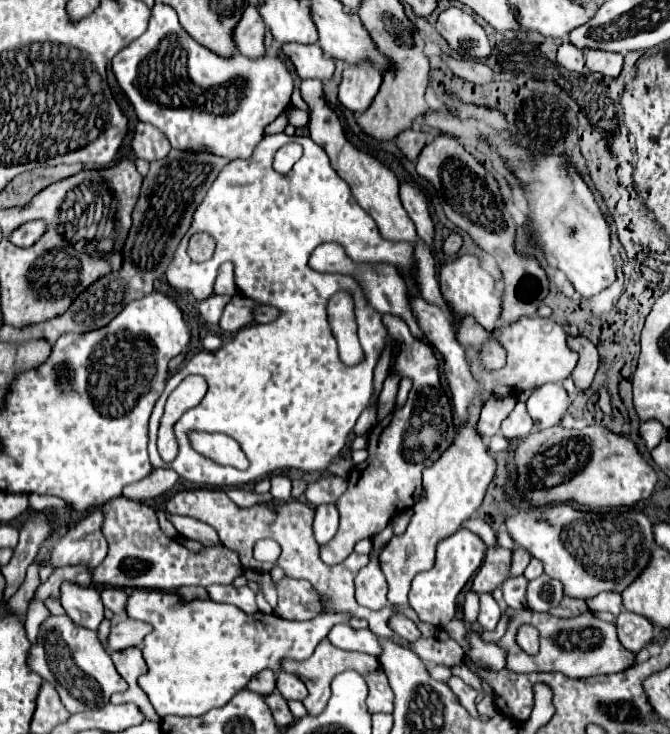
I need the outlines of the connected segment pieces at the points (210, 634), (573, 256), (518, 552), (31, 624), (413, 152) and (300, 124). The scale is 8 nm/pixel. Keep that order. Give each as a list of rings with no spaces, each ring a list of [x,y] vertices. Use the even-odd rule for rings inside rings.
[[[132,590],[126,602],[126,616],[134,620],[142,620],[152,624],[152,632],[146,636],[143,642],[143,658],[148,664],[148,674],[140,676],[138,686],[146,692],[148,700],[152,702],[156,714],[160,718],[164,716],[202,716],[212,708],[220,708],[238,694],[254,674],[270,668],[276,674],[280,672],[280,660],[292,658],[292,660],[306,660],[316,644],[328,636],[330,628],[340,622],[348,622],[348,612],[324,612],[320,616],[314,616],[308,622],[290,622],[282,620],[272,614],[244,614],[242,610],[230,606],[230,604],[216,604],[210,600],[194,600],[188,604],[180,604],[178,596],[158,590]]]
[[[456,98],[452,100],[452,108],[458,112],[460,118],[476,118],[492,128],[490,146],[510,164],[518,180],[522,180],[522,190],[532,210],[532,218],[528,220],[528,224],[534,240],[544,252],[556,258],[556,266],[568,276],[576,292],[580,292],[584,298],[592,298],[598,292],[606,290],[616,280],[614,258],[610,254],[610,230],[604,220],[604,214],[596,204],[594,194],[578,176],[576,168],[560,156],[534,154],[532,160],[530,154],[524,154],[518,146],[514,146],[508,138],[500,134],[508,126],[498,110],[462,104]],[[520,162],[524,162],[524,166],[520,166]]]
[[[516,548],[514,556],[512,556],[512,576],[520,576],[524,572],[524,568],[528,566],[532,554],[526,548]]]
[[[32,598],[30,600],[30,606],[28,606],[28,614],[26,614],[26,620],[24,620],[24,626],[26,626],[26,632],[28,632],[28,638],[30,642],[34,644],[36,636],[38,636],[38,628],[40,624],[44,622],[44,618],[48,618],[48,610],[46,606],[38,600],[38,598]]]
[[[408,128],[406,132],[402,132],[402,134],[396,136],[398,148],[400,148],[410,160],[416,160],[416,158],[418,158],[418,154],[420,154],[420,150],[424,148],[426,140],[428,140],[428,134],[422,132],[422,130],[414,130],[414,128]]]
[[[290,104],[284,112],[288,114],[288,124],[292,124],[294,128],[304,128],[308,124],[308,114],[304,110],[296,108],[294,104]]]

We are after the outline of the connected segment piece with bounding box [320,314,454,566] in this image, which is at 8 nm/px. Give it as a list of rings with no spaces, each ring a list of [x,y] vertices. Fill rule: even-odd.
[[[384,316],[390,336],[400,340],[398,356],[392,362],[390,374],[412,380],[412,390],[402,408],[394,408],[388,416],[386,428],[378,434],[368,436],[368,460],[364,468],[356,470],[356,476],[348,478],[346,492],[338,498],[336,506],[340,512],[340,528],[330,544],[320,546],[320,560],[328,566],[340,564],[352,554],[354,544],[362,538],[372,538],[386,528],[386,524],[400,512],[414,506],[414,492],[420,494],[422,470],[438,460],[438,456],[450,446],[454,438],[452,406],[438,378],[438,360],[428,342],[416,340],[404,320],[398,316]]]

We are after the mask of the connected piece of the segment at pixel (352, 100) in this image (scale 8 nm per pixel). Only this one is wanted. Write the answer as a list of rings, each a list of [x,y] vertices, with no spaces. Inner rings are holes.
[[[374,64],[346,66],[340,84],[340,102],[352,112],[364,112],[380,88],[382,76]]]

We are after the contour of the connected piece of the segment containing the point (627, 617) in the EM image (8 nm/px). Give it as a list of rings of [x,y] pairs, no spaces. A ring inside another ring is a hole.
[[[622,610],[620,616],[616,618],[616,626],[618,626],[618,638],[622,640],[624,648],[632,652],[640,650],[654,638],[654,624],[650,624],[650,620],[646,620],[644,616],[626,610]]]

